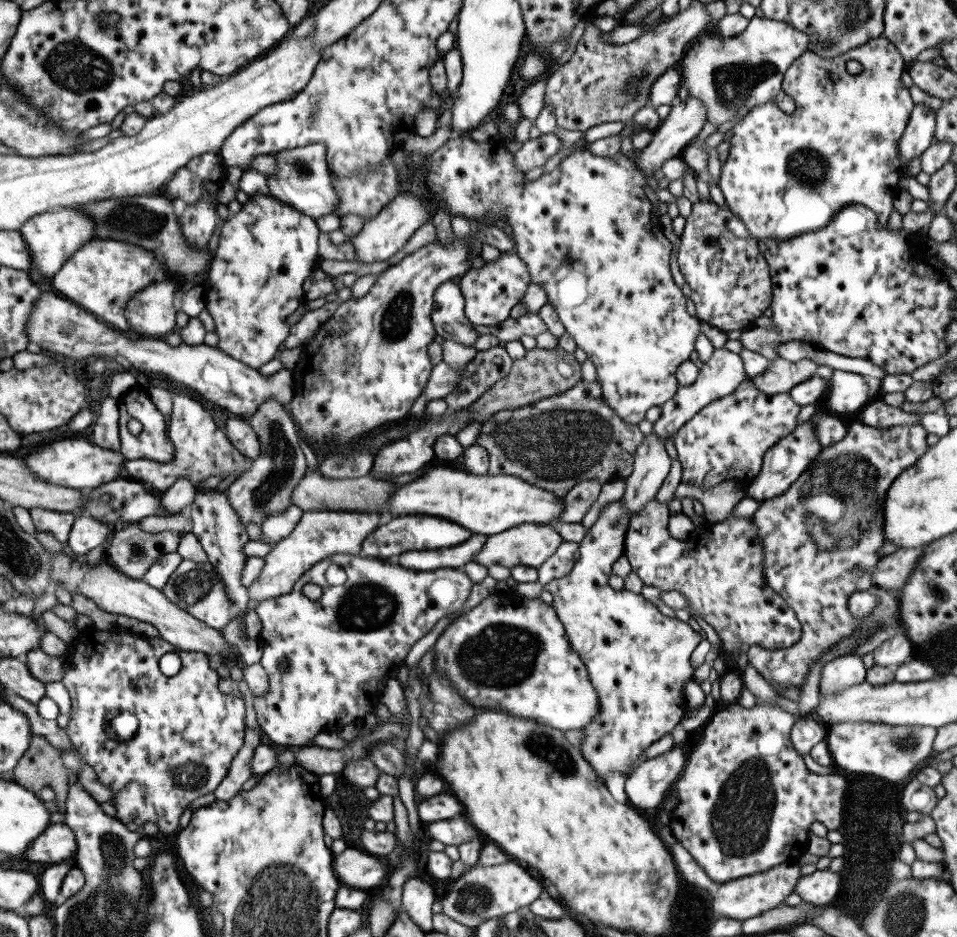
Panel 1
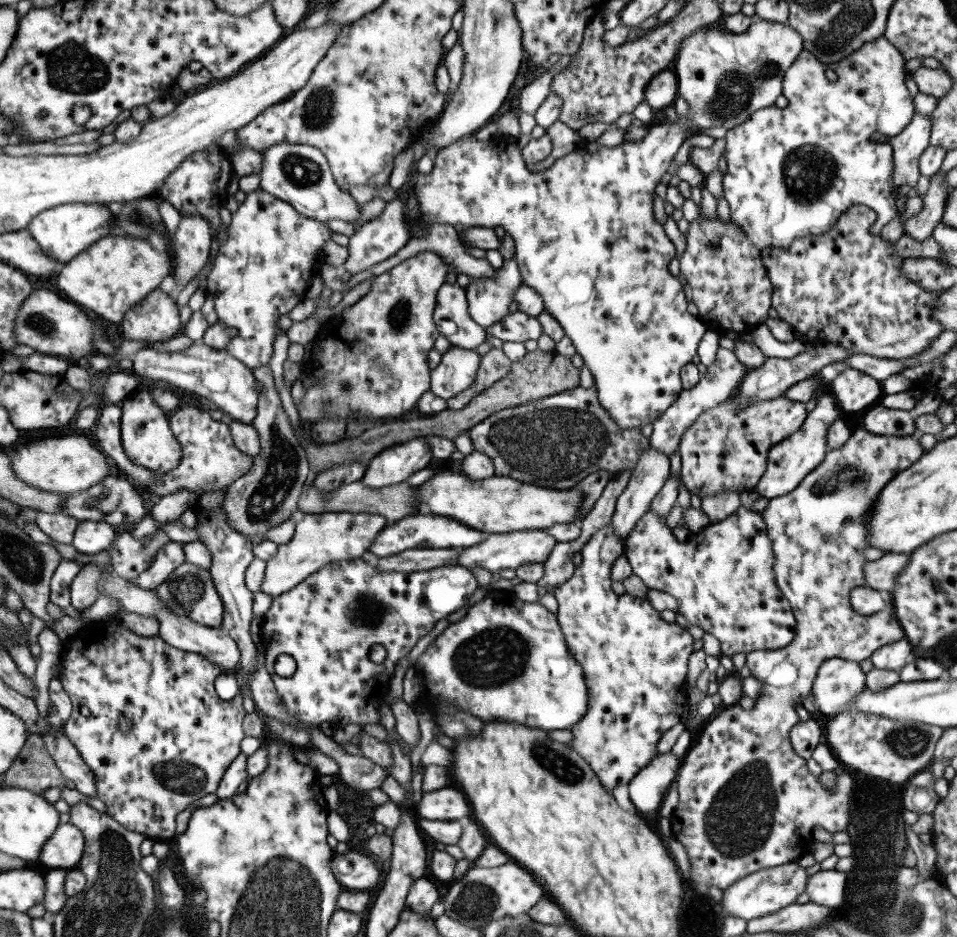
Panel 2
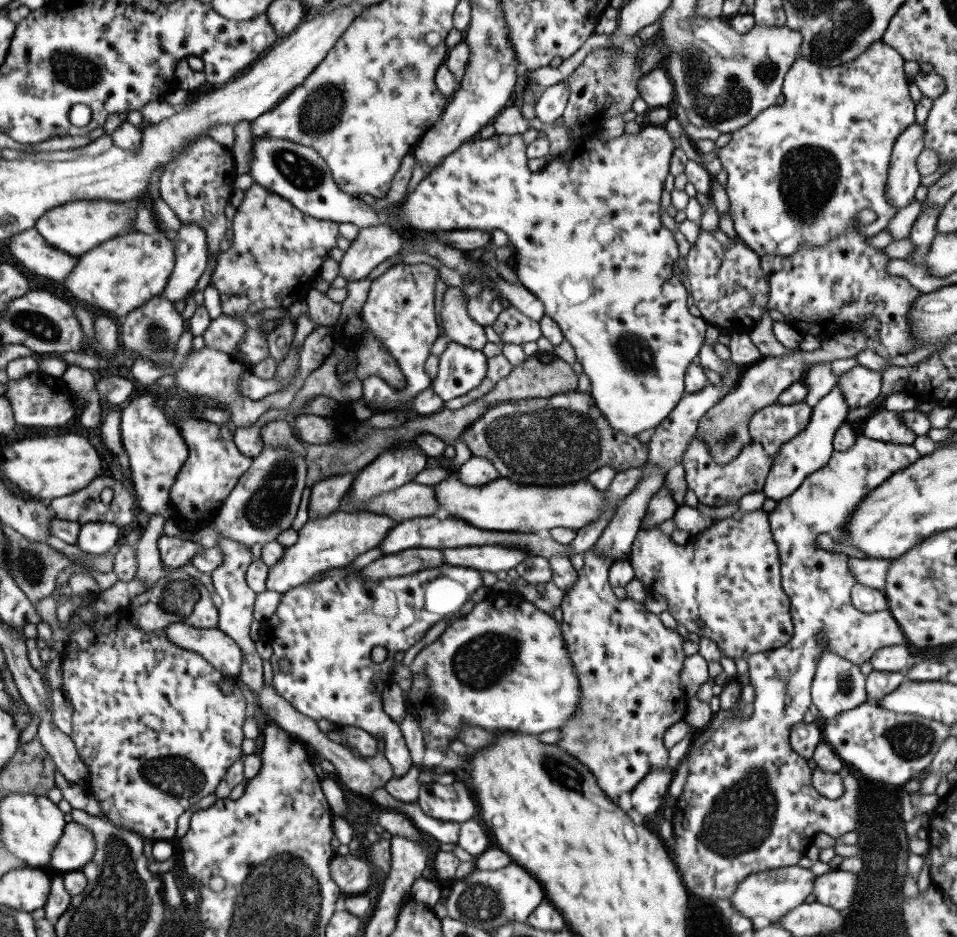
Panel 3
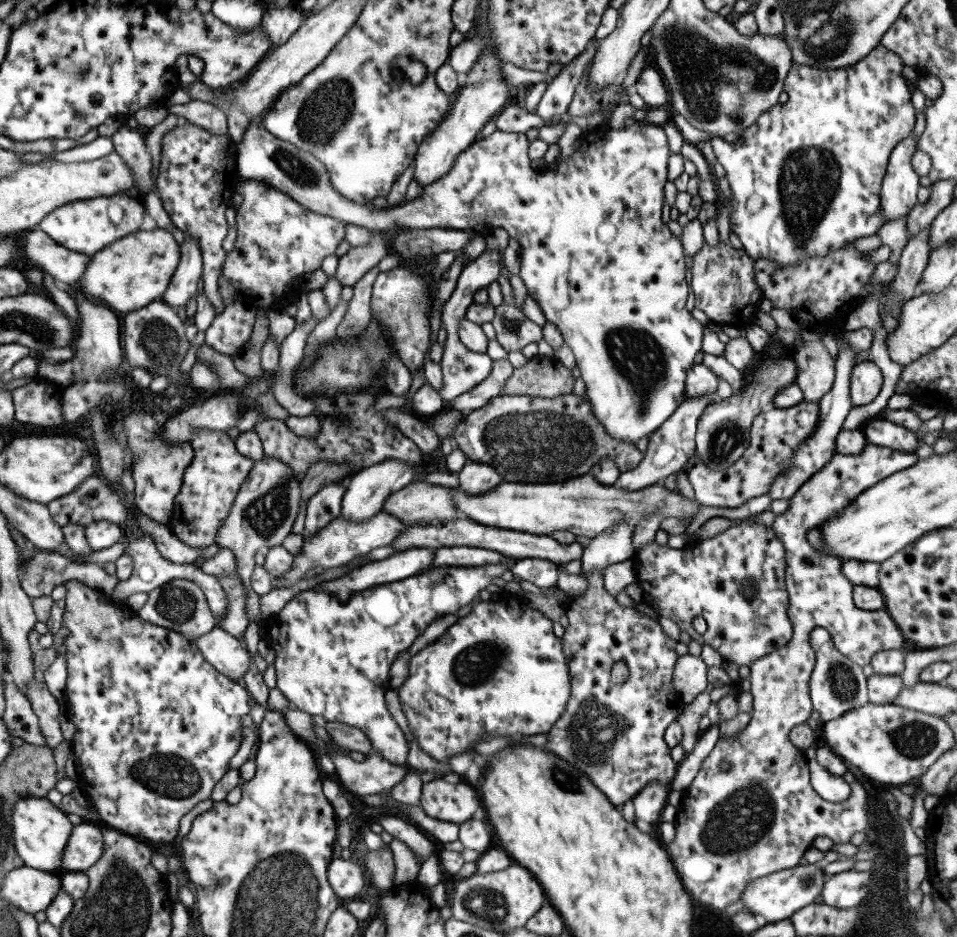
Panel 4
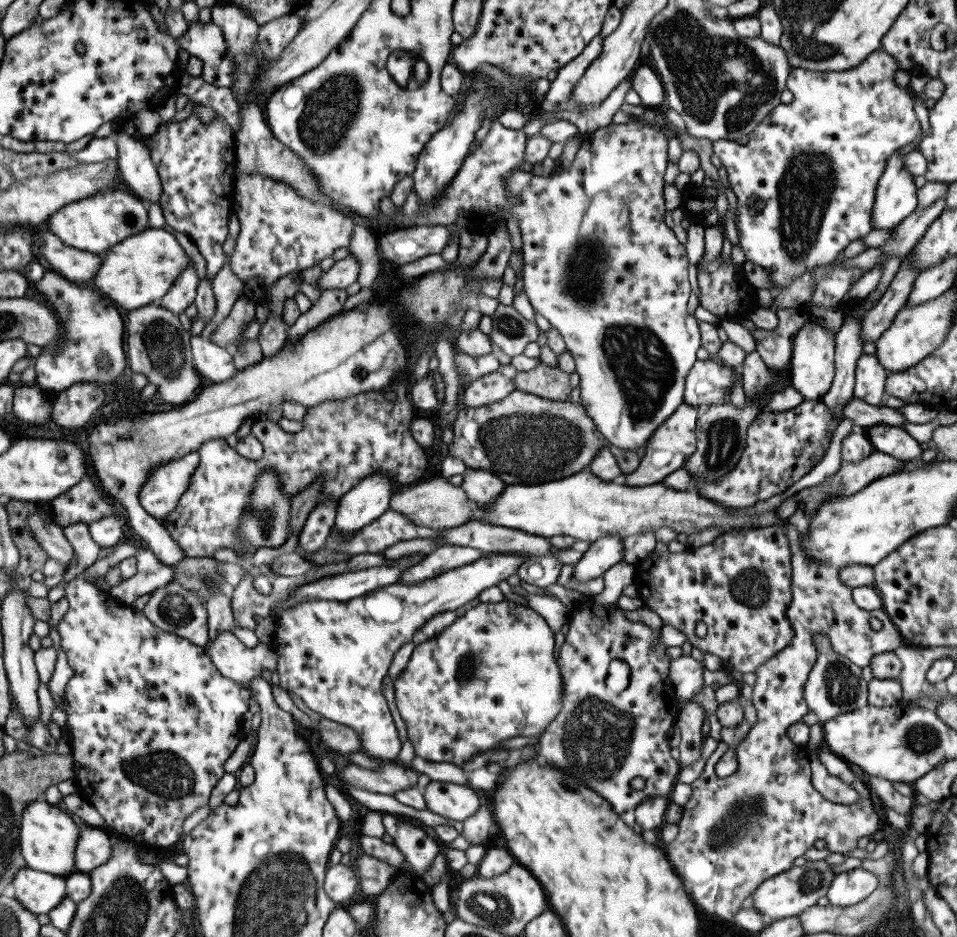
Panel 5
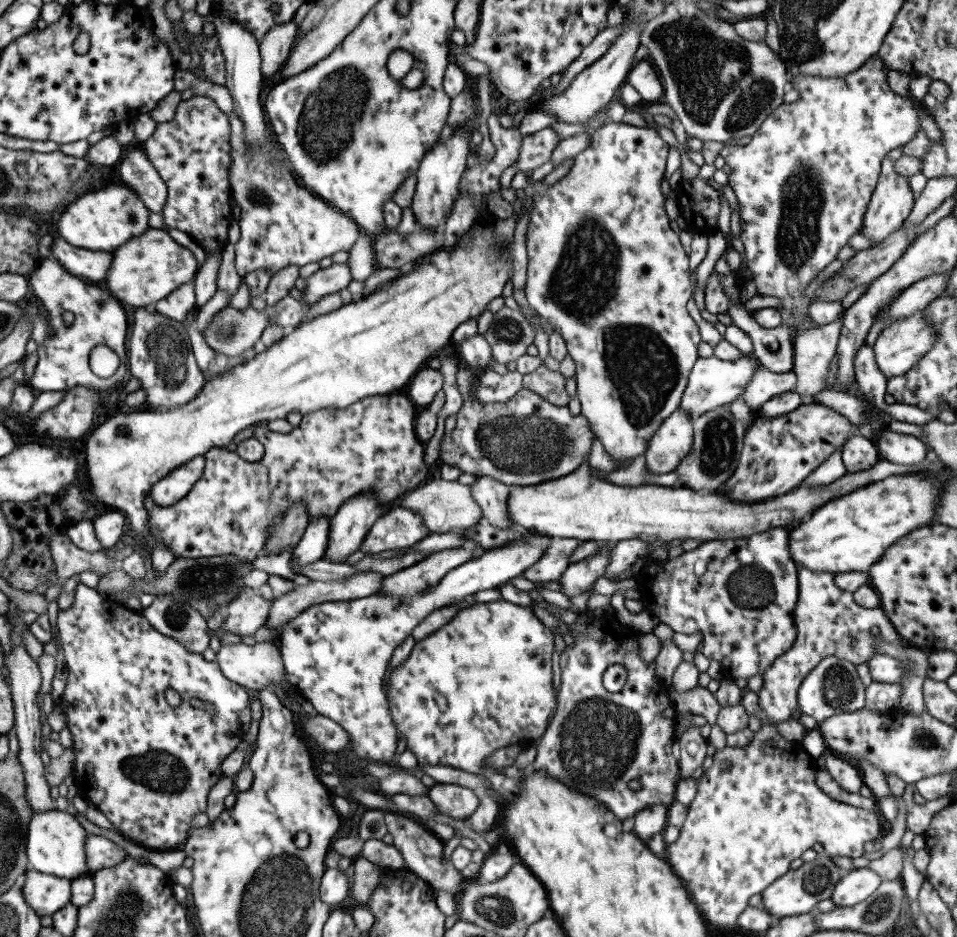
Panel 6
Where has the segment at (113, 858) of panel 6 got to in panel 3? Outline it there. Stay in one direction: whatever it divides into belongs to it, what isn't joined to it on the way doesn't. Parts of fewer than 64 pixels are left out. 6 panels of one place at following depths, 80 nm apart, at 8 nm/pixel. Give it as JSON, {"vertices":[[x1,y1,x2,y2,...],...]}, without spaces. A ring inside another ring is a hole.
{"vertices":[[75,822,63,827,61,839,53,847,50,854,49,872,79,871,93,856,95,840,93,834]]}

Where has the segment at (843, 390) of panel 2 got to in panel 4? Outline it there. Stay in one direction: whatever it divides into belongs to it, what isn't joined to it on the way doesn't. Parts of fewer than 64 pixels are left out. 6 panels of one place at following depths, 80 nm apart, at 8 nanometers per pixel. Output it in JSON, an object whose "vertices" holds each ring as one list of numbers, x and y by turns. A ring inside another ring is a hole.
{"vertices":[[872,361,855,363,850,372,849,396,853,406,869,404,879,394,881,371]]}

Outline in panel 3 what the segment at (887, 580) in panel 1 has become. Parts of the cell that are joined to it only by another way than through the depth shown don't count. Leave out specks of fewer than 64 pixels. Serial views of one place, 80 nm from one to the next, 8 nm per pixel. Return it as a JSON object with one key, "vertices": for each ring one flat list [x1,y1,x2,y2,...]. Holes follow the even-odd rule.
{"vertices":[[847,556,844,559,848,572,857,583,875,590,883,590,885,575,892,558,859,559]]}

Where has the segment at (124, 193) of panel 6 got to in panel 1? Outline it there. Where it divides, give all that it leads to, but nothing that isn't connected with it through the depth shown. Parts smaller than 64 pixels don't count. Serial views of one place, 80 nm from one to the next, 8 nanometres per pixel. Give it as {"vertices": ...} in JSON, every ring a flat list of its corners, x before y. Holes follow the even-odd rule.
{"vertices":[[74,206,57,207,29,218,18,232,27,244,29,256,34,262,33,269,41,276,52,278,71,255,93,239,93,220]]}

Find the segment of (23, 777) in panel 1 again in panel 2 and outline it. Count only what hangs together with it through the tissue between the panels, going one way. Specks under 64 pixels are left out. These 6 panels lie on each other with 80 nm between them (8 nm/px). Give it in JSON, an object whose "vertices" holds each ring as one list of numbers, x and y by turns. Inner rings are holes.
{"vertices":[[33,733,29,734,28,740,24,742,20,756,11,762,3,774,1,783,4,786,23,787,36,795,41,795,52,786,61,790,61,787,67,784,51,755,47,753,43,738]]}

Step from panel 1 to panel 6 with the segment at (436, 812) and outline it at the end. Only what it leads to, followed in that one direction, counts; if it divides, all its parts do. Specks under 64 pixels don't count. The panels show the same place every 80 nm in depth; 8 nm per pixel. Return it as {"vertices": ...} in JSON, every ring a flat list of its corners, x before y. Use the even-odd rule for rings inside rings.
{"vertices":[[435,783,428,789,427,797,432,800,436,812,453,819,467,818,478,805,478,798,472,789,456,784]]}

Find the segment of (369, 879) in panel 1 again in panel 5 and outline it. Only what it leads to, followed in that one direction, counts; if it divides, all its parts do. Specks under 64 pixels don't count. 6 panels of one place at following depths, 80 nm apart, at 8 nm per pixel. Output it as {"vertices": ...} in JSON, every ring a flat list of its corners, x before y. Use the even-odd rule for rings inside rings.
{"vertices":[[337,863,326,868,322,887,327,898,336,904,349,900,357,892,358,887,357,871,354,866]]}

